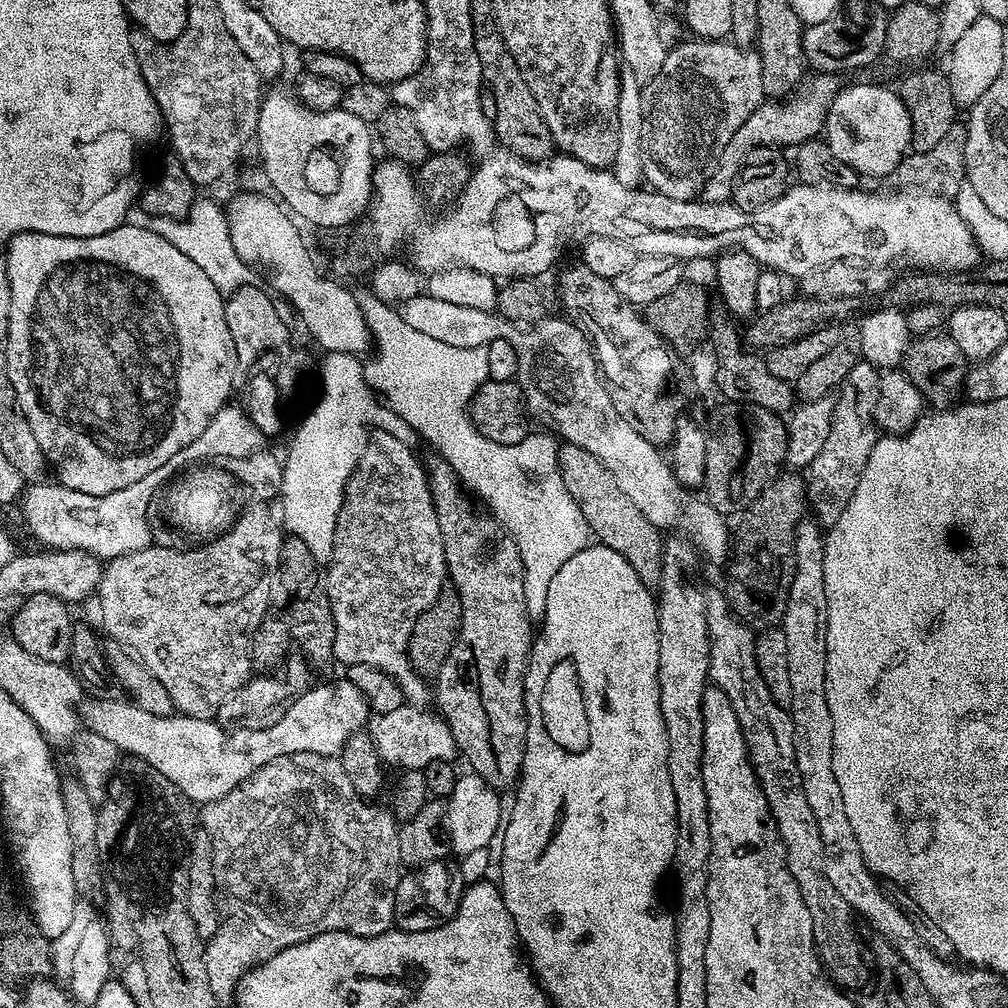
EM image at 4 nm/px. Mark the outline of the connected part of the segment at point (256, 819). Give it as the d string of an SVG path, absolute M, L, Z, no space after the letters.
M299 752L278 758L266 766L262 766L250 778L240 783L239 788L230 790L222 798L203 805L198 820L202 823L203 831L208 833L208 843L212 845L212 869L216 875L216 890L222 901L220 925L218 930L207 941L204 950L206 975L210 978L210 990L214 990L217 1000L227 1001L235 993L236 985L246 975L250 968L264 963L274 954L286 950L295 944L306 942L323 932L349 932L355 936L377 936L389 931L394 921L394 894L398 890L398 882L402 875L400 851L398 850L398 823L387 807L375 808L375 803L365 802L356 795L350 778L344 773L336 756L323 756L313 752Z

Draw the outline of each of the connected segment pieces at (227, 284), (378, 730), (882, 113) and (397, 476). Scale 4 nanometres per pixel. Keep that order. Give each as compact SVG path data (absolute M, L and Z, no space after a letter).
M196 198L192 208L183 219L170 217L151 217L146 227L154 234L166 238L170 246L178 246L190 262L195 262L206 273L206 278L214 282L214 286L221 294L231 294L240 288L255 285L258 280L257 273L248 265L243 264L232 245L231 232L228 229L228 214L223 207L219 208L212 200Z
M405 702L398 710L381 712L370 720L372 741L376 753L385 765L393 764L396 770L422 770L430 762L455 761L458 756L456 739L444 717L435 711L413 708Z
M854 84L850 88L848 86L841 87L836 97L833 98L832 105L830 105L826 123L826 139L830 150L834 150L834 155L837 158L842 158L842 162L846 162L846 166L850 166L854 171L860 173L861 177L868 178L868 176L880 176L880 178L887 177L889 172L892 172L904 159L906 153L909 151L912 142L912 123L908 117L908 111L903 102L900 101L899 95L895 91L892 92L888 88L883 88L880 84Z
M375 432L369 435L368 443L364 446L364 453L360 455L360 461L356 463L356 468L350 474L350 478L344 487L344 500L340 504L338 514L334 517L332 528L332 537L330 543L332 546L332 555L327 557L328 564L328 588L326 587L326 595L330 602L330 610L334 614L334 646L332 647L332 655L338 661L341 660L344 666L350 664L365 664L366 666L374 666L378 670L382 670L390 678L394 678L394 682L398 682L398 686L405 690L411 689L417 683L418 677L416 671L413 670L412 664L408 661L408 643L410 642L410 634L414 630L414 622L418 622L418 618L427 610L428 602L436 595L436 588L440 585L441 572L443 565L441 564L441 547L440 535L438 530L438 518L436 511L432 505L432 495L428 489L428 474L423 463L416 461L416 456L399 440L396 436L391 436L388 432Z

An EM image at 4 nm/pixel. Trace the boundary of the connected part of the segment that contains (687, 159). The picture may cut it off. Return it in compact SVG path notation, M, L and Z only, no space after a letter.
M688 38L679 43L675 48L669 51L666 62L662 66L662 70L656 77L647 81L646 91L644 92L644 133L642 134L642 150L644 151L644 178L645 181L655 191L660 192L663 196L669 196L675 200L691 200L699 197L704 188L704 184L711 178L712 171L715 170L719 156L726 144L730 142L730 138L734 137L734 132L748 118L760 104L766 100L766 85L762 78L762 62L760 61L760 53L756 50L748 48L740 48L737 44L729 42L727 39L722 40L701 40L699 38Z

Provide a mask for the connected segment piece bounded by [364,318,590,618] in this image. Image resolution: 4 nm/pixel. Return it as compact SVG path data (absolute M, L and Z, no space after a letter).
M392 318L391 320L373 319L370 332L374 337L374 348L380 351L380 356L364 364L366 382L381 397L384 395L388 399L387 407L395 415L397 412L410 427L417 428L424 435L425 440L437 451L435 453L439 459L450 465L462 478L463 484L488 503L487 511L500 521L507 535L519 542L527 564L524 569L526 610L533 618L543 617L546 610L546 590L550 582L554 582L554 574L558 574L558 570L562 570L562 566L566 566L566 562L570 562L574 554L578 554L590 544L586 518L578 502L570 498L570 490L566 490L566 482L562 482L557 441L551 435L548 437L528 434L514 444L499 444L490 442L490 438L486 438L472 425L472 417L468 415L468 405L478 386L482 386L488 379L486 347L458 349L457 346L448 346L445 342L430 338L429 335L419 333L413 327Z

